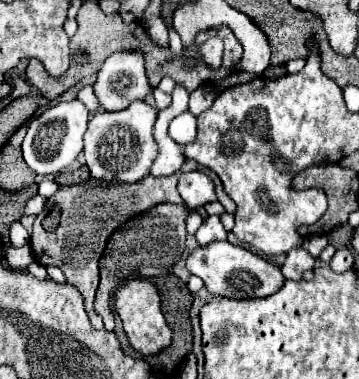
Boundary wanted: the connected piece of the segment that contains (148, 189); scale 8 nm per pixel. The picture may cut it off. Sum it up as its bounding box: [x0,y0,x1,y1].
[30,159,236,329]

